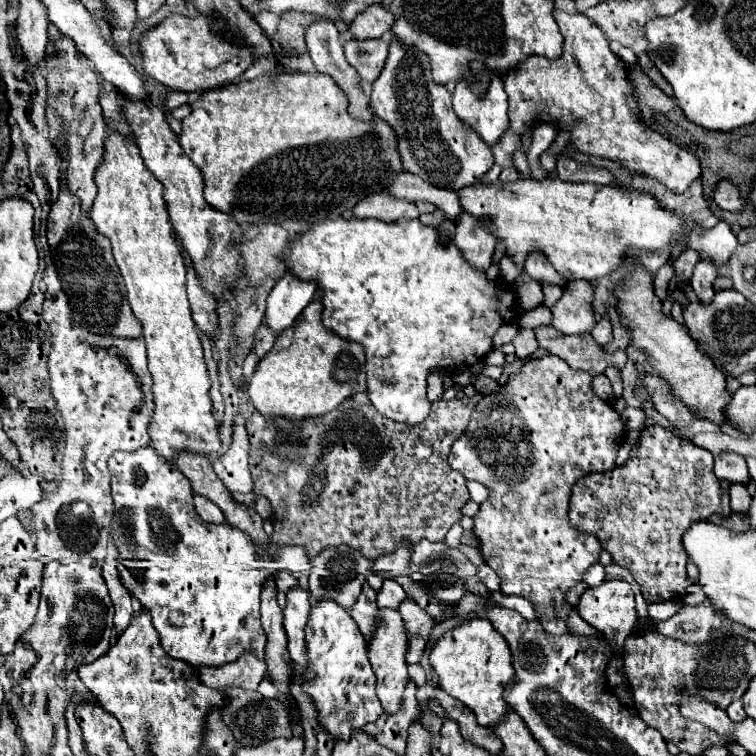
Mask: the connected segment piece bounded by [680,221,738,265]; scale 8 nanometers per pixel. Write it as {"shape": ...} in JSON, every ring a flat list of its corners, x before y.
{"shape":[[724,221,716,223,712,229,692,227,692,231,680,239,688,239,688,247,698,251,700,259,712,259,718,265,724,265,738,245,736,235]]}

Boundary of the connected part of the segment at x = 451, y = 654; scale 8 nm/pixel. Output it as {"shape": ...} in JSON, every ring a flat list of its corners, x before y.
{"shape":[[484,617,468,619,446,631,430,651,430,665,438,675,440,687,448,695,460,699,466,707,470,707,476,715,476,723,486,727,500,723,500,719,504,719,504,715,508,713,508,705,504,703,502,693,514,675,510,659,512,657,508,645,504,643,504,637,498,635,492,623]]}

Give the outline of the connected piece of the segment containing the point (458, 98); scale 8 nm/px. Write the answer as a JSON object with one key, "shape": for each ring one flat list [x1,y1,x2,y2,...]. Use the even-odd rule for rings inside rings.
{"shape":[[498,75,484,99,472,91,468,81,460,81,452,95,452,107,458,119,468,123,488,147,494,147,508,129,508,97]]}

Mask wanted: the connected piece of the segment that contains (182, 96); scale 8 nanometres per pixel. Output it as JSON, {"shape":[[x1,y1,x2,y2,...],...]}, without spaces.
{"shape":[[168,91,166,95,166,101,164,101,164,107,166,109,176,109,180,105,184,105,188,99,188,93,180,93,180,91]]}

